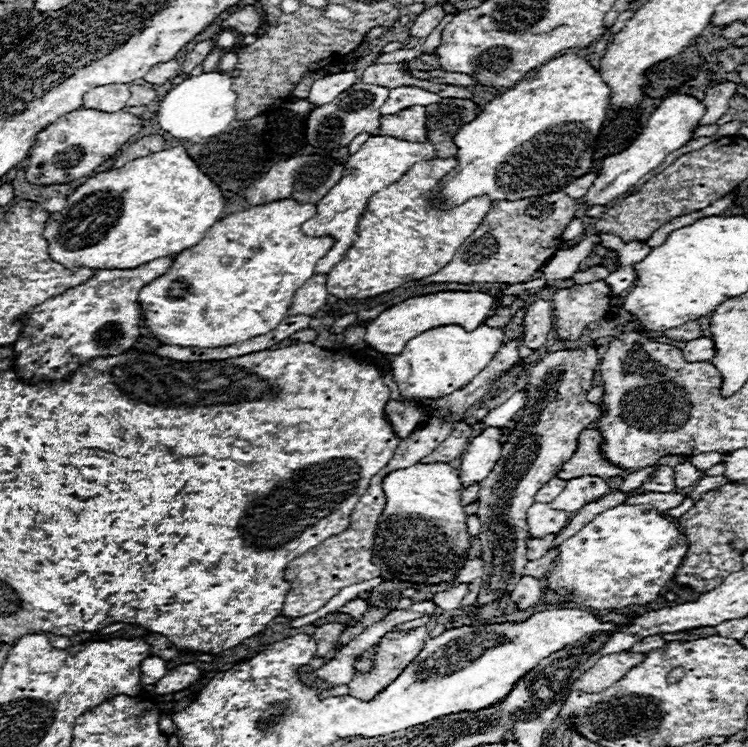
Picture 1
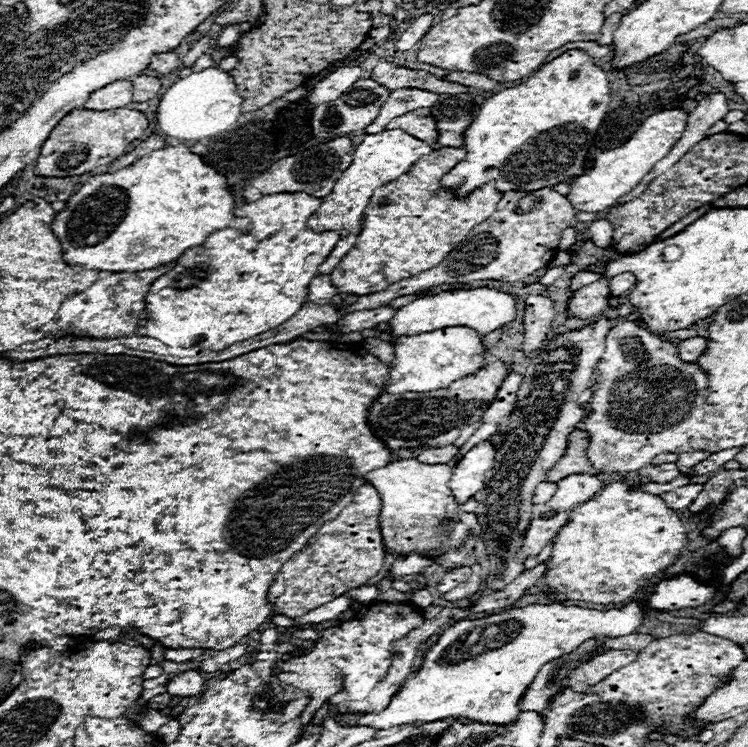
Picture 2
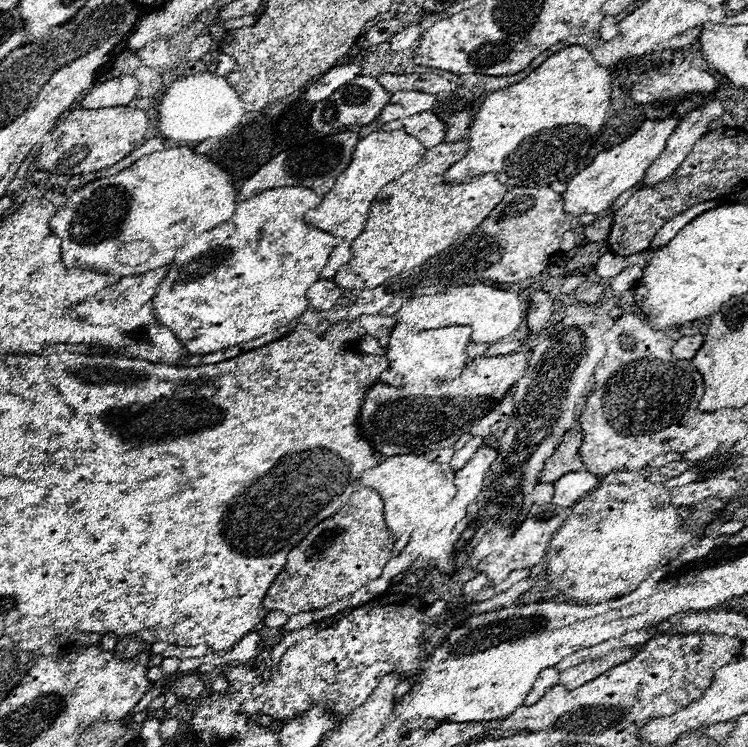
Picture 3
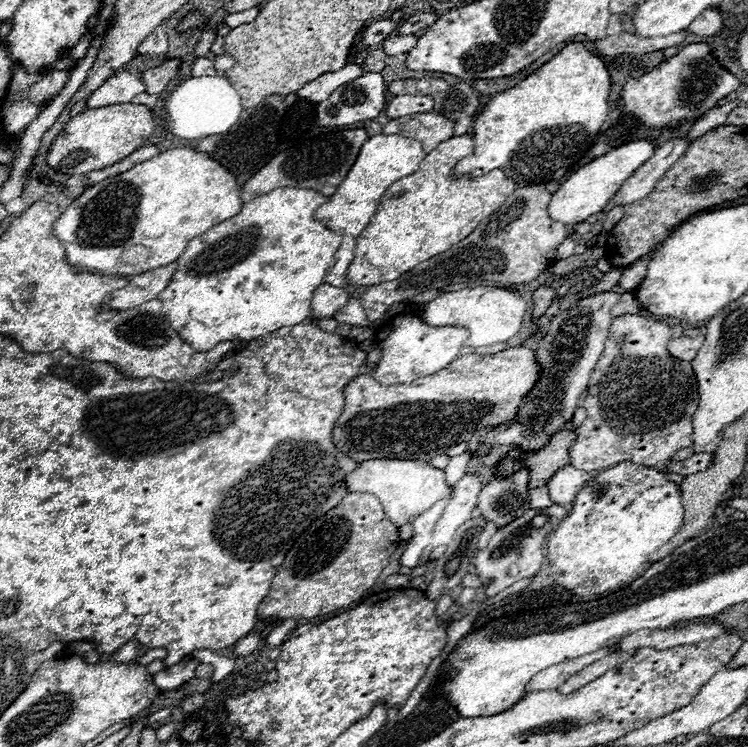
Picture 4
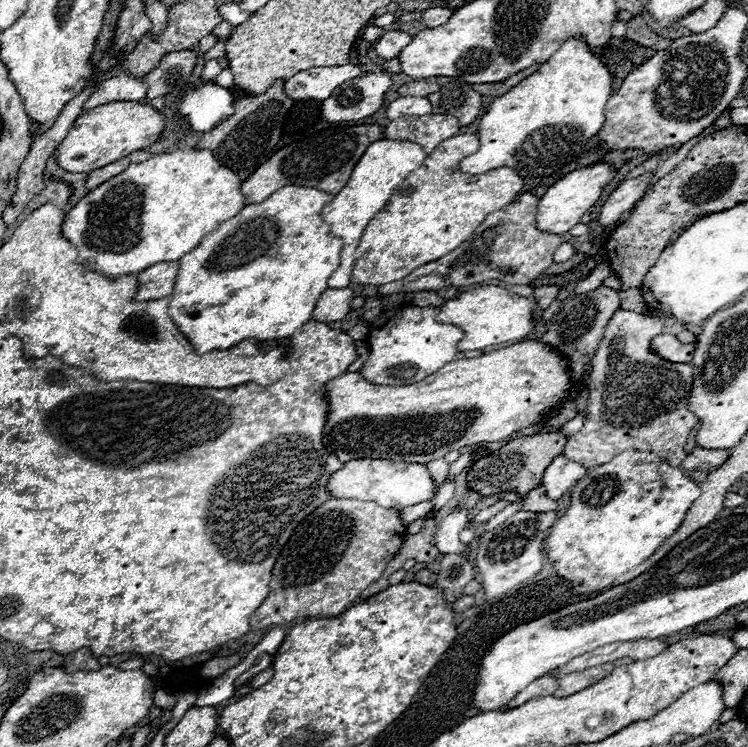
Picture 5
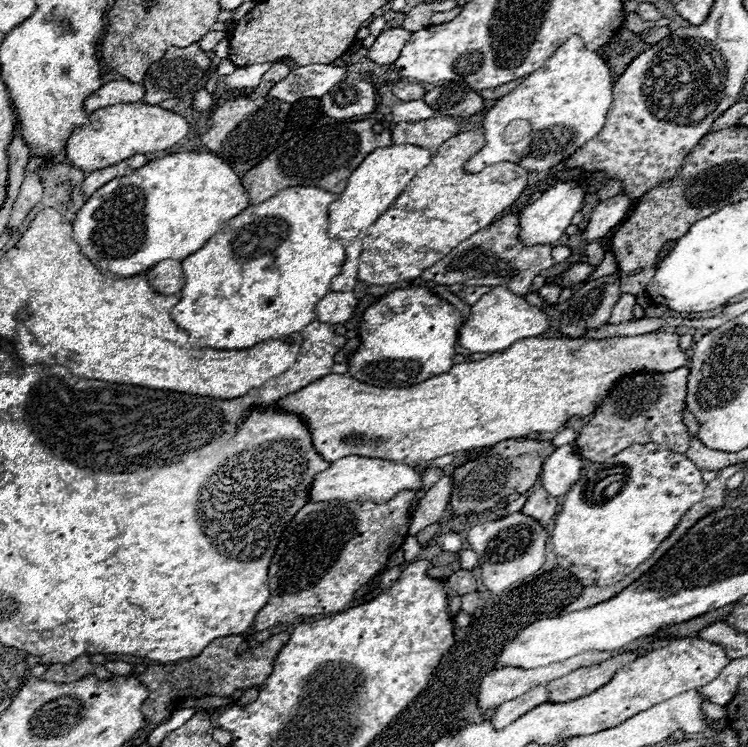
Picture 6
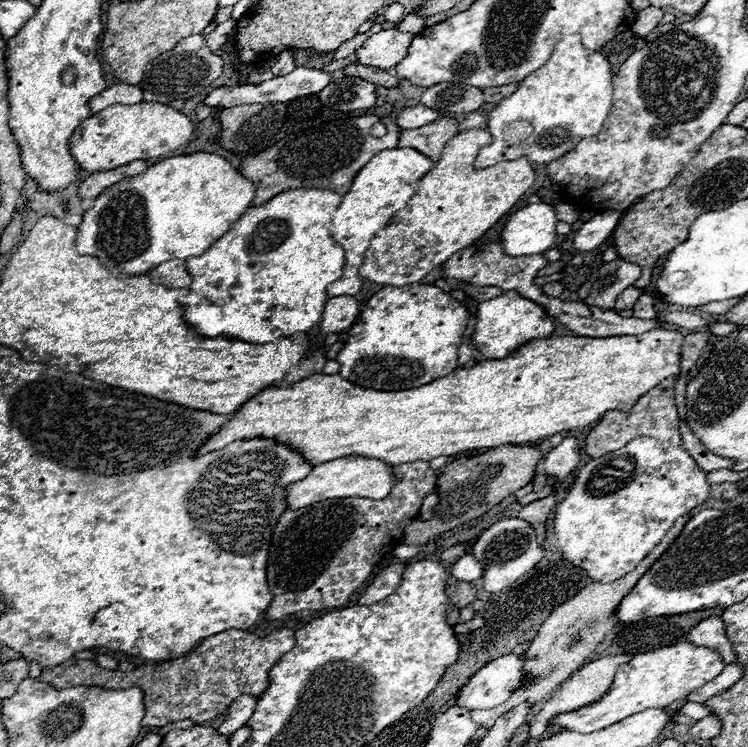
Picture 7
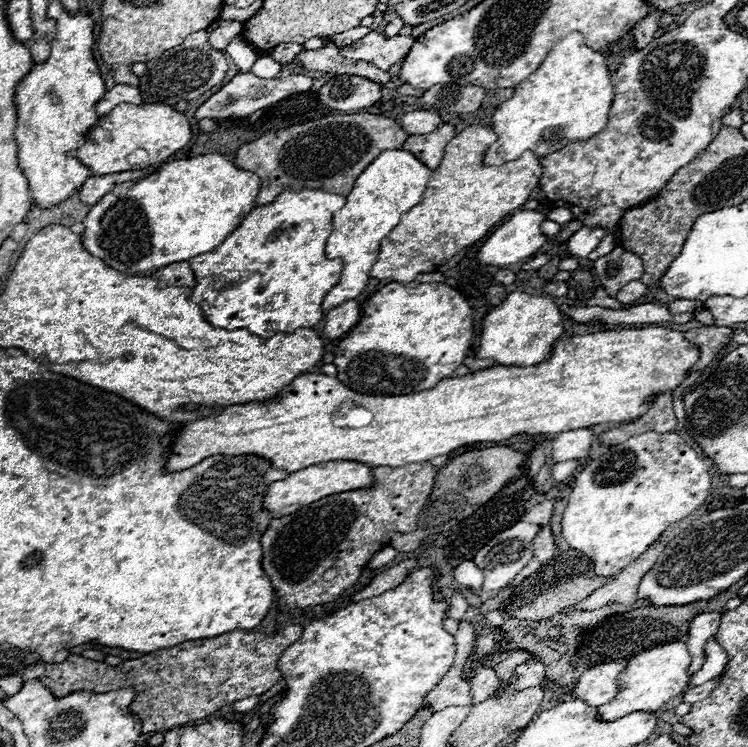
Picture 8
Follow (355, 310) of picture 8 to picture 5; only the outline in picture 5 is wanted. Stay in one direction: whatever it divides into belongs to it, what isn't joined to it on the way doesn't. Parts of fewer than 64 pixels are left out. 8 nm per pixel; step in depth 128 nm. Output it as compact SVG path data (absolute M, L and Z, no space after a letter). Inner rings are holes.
M328 288L328 290L324 290L324 294L320 294L320 300L316 302L316 310L314 310L312 318L318 322L342 320L350 312L352 298L354 298L354 294L350 288L344 288L344 290Z

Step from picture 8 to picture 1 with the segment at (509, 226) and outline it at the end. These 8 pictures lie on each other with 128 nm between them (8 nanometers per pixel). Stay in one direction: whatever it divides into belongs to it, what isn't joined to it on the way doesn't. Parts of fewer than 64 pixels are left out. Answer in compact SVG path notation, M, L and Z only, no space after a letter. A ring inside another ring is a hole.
M670 94L666 96L660 106L652 112L652 116L648 118L648 124L644 128L644 132L634 140L634 144L630 148L626 148L620 154L608 156L602 160L602 168L600 168L600 176L596 178L596 182L592 184L592 188L588 190L588 194L584 196L584 202L588 206L594 204L602 204L606 206L608 202L612 202L614 198L618 198L620 194L628 192L632 186L636 186L636 182L646 176L648 172L652 172L656 166L660 166L664 162L664 158L686 146L692 140L692 130L698 126L700 118L704 116L706 106L702 100L688 96L688 94Z

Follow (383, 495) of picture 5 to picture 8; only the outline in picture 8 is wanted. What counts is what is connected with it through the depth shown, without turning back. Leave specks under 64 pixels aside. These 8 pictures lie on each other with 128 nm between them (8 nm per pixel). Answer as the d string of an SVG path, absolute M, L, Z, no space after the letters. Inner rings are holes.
M348 460L324 462L324 464L316 464L316 466L308 466L304 470L298 470L294 474L290 474L286 480L270 484L268 494L264 498L264 508L272 510L274 518L280 518L280 516L288 516L288 514L300 510L302 506L308 506L320 498L326 498L330 494L372 488L372 486L374 486L372 466L364 466L360 462L348 462Z

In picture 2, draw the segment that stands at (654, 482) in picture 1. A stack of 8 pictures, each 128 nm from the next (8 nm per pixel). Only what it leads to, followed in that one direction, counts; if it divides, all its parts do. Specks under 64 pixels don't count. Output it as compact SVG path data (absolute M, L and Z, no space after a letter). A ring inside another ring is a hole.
M660 464L660 466L646 466L642 470L638 470L638 474L642 478L648 478L650 482L660 482L660 484L666 484L670 480L674 480L678 476L678 468L676 464Z

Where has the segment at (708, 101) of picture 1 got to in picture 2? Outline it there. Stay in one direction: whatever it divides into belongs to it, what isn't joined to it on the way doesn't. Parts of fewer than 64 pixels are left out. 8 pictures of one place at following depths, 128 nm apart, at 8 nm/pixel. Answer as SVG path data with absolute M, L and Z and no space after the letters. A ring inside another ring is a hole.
M714 92L714 94L706 95L704 100L698 102L698 106L692 110L692 114L688 114L688 130L684 132L684 138L680 138L680 142L676 142L676 146L672 146L672 150L668 152L668 158L662 158L656 166L654 166L654 174L664 174L664 170L672 168L682 154L686 154L694 144L698 144L702 138L706 138L706 130L722 120L728 114L728 98L722 92Z

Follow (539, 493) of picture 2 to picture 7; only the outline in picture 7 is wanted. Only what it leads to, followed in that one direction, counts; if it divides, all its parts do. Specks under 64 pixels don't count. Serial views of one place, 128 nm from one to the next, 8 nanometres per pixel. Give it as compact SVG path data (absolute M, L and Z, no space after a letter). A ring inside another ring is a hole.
M554 494L542 498L542 500L536 500L528 506L524 506L520 512L518 512L518 518L524 518L526 522L530 522L536 530L536 536L540 538L540 544L544 542L544 532L546 532L546 520L552 512L552 508L556 506L556 498Z

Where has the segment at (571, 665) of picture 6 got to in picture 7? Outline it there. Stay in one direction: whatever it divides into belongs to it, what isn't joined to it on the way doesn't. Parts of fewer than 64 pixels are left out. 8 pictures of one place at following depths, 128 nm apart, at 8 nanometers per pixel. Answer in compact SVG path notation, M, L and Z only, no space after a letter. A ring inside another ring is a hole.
M506 654L468 680L458 694L458 706L468 710L494 708L508 700L520 686L524 686L522 662L514 654Z

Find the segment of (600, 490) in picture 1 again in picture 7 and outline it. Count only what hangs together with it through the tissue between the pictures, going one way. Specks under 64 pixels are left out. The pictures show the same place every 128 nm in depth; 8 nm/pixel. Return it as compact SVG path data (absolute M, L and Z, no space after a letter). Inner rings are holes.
M568 436L568 438L562 440L562 444L552 448L544 456L542 470L544 470L546 476L554 476L556 478L556 488L560 488L560 484L578 468L578 464L580 464L578 440Z

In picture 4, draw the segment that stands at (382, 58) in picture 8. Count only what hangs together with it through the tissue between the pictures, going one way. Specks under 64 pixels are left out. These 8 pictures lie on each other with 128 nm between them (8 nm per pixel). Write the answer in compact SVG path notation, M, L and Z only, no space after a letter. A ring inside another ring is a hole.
M408 34L408 36L390 36L384 40L384 52L390 54L390 56L398 56L398 54L404 54L408 52L410 48L416 46L416 36L414 34Z

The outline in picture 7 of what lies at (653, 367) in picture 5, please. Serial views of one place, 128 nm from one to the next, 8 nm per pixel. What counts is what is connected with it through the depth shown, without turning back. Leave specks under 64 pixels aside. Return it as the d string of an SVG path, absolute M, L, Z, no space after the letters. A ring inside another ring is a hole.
M628 286L628 290L624 290L624 294L620 294L620 298L616 300L616 306L614 310L616 312L622 312L622 310L628 310L628 308L634 308L638 296L642 294L640 288L634 288L634 286ZM670 376L666 380L662 380L658 386L654 386L650 392L642 394L634 406L626 412L620 410L608 410L598 424L586 434L584 440L584 450L590 458L600 458L606 456L614 450L620 450L622 446L626 446L630 440L638 438L638 436L652 436L656 440L662 442L670 442L672 446L682 446L682 438L680 438L680 420L678 420L678 412L676 412L676 404L674 404L674 384L680 376Z

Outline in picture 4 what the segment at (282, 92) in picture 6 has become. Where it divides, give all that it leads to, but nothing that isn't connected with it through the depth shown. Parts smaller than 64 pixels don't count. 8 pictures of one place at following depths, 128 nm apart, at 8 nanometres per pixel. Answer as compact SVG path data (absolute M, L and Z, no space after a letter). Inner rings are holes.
M348 64L348 66L344 66L344 68L336 70L336 72L326 72L326 74L322 74L320 78L308 82L308 84L306 84L304 88L300 88L296 94L298 94L300 98L310 100L310 102L322 102L322 100L326 100L338 86L342 86L342 84L354 80L354 78L360 78L362 74L364 74L364 72L362 72L362 68L360 68L358 64Z

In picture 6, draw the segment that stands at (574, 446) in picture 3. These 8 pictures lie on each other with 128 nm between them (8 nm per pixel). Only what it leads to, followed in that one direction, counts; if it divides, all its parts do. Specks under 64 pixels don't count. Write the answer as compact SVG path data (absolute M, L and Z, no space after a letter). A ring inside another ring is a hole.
M504 440L492 446L484 456L456 468L454 488L450 496L450 506L454 508L454 514L480 514L498 504L508 494L524 494L538 480L542 462L546 462L552 450L556 450L556 446L546 440Z

